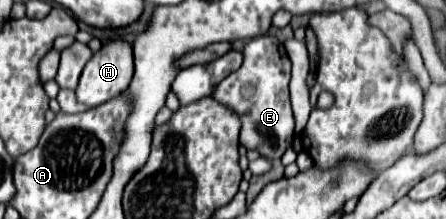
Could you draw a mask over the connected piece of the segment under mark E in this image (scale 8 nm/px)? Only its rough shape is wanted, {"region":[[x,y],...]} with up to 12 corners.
{"region":[[251,39],[213,99],[241,115],[239,141],[280,159],[293,143],[291,61]]}

